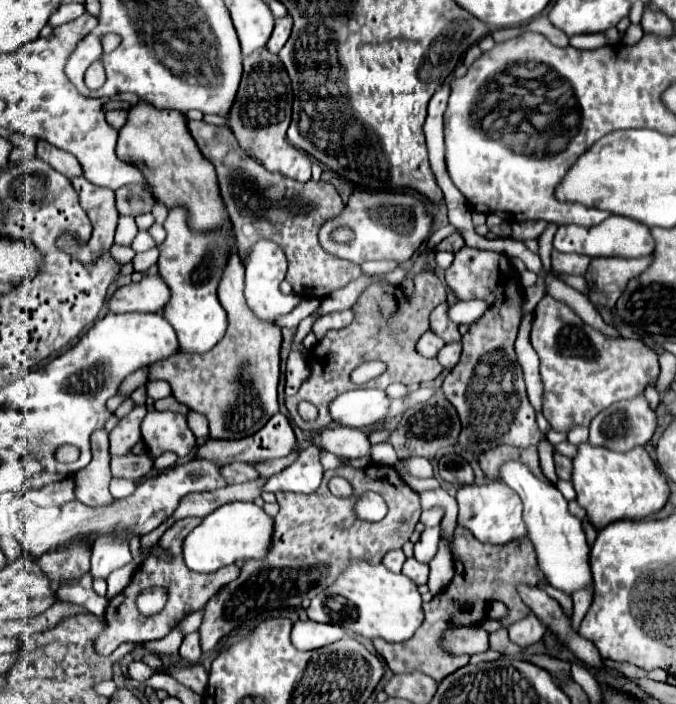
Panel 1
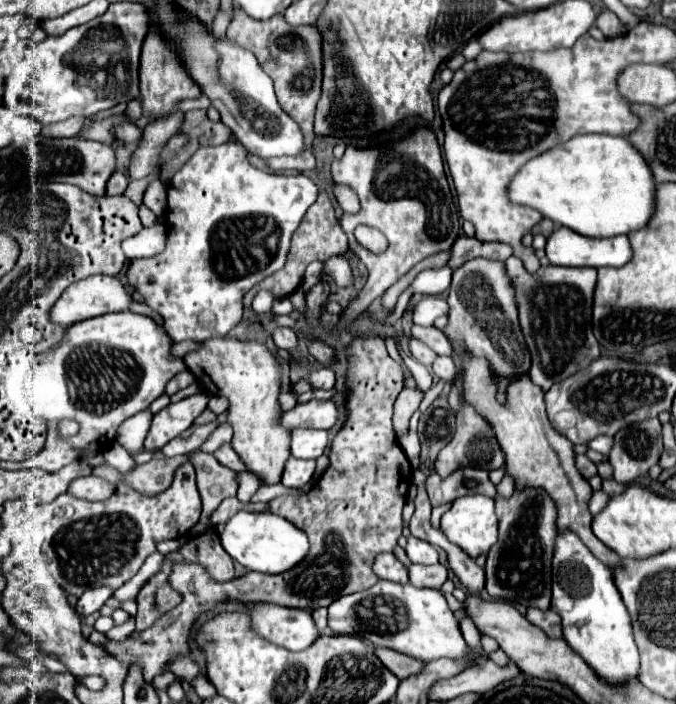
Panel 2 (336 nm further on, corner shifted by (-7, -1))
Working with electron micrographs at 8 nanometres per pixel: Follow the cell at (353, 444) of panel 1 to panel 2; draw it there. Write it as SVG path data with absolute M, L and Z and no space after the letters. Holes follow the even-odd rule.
M294 429L292 431L292 455L296 459L318 459L330 445L328 431L322 429Z

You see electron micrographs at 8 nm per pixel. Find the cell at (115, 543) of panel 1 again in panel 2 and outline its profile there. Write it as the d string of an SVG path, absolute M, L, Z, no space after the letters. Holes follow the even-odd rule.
M96 587L96 589L90 589L86 591L80 599L78 599L78 605L76 605L76 611L78 615L90 615L94 611L100 611L100 607L106 603L106 599L112 597L112 589L110 587Z

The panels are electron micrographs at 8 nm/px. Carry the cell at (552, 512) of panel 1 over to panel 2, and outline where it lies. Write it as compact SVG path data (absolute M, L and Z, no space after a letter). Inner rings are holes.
M560 529L556 535L552 559L552 609L562 617L564 639L574 651L578 651L578 655L582 655L582 659L588 659L590 667L594 667L602 679L608 683L624 683L626 679L636 677L638 649L612 571L594 557L594 553L570 529Z

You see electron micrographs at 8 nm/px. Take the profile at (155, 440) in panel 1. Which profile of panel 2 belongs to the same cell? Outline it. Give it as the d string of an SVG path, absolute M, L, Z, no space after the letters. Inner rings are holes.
M198 393L177 403L170 403L162 411L158 411L152 419L152 423L156 425L150 427L150 433L144 441L144 449L158 451L164 443L186 431L194 423L194 419L206 409L208 399L208 395Z

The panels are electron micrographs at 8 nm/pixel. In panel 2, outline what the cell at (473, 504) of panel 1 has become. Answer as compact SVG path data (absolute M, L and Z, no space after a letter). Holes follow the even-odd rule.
M466 495L456 499L442 515L442 531L472 557L488 551L498 541L498 519L494 499L486 495Z

